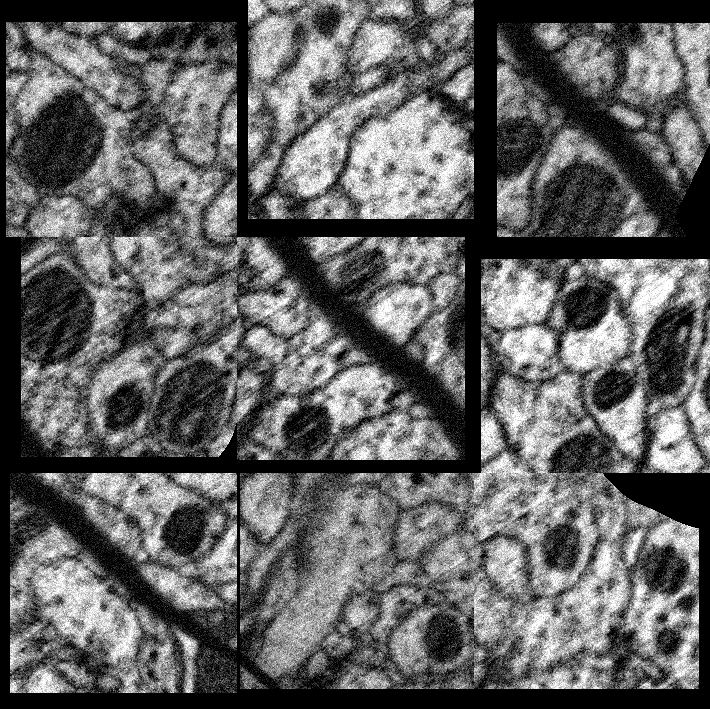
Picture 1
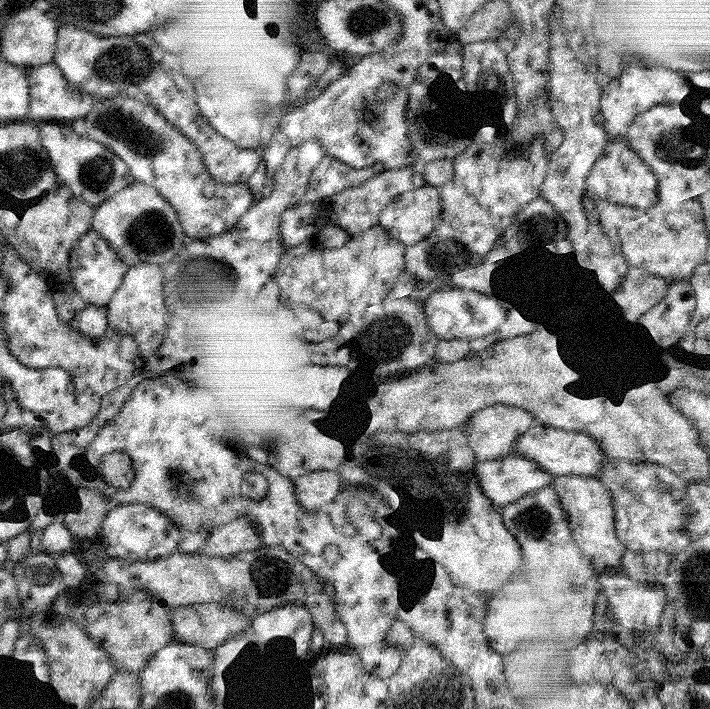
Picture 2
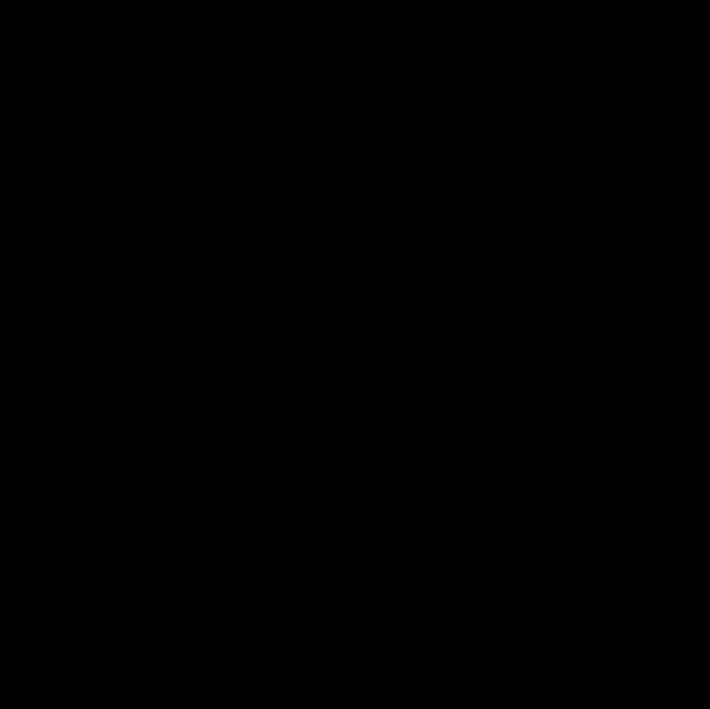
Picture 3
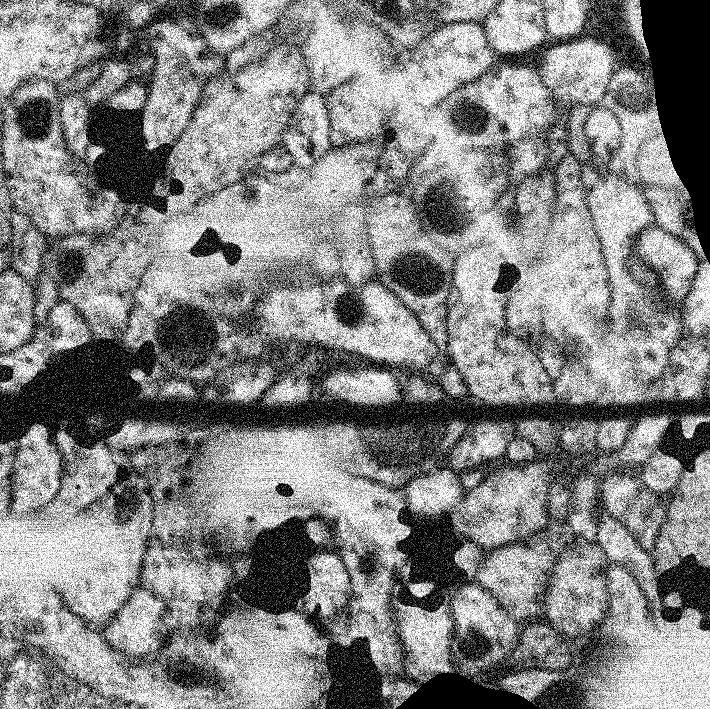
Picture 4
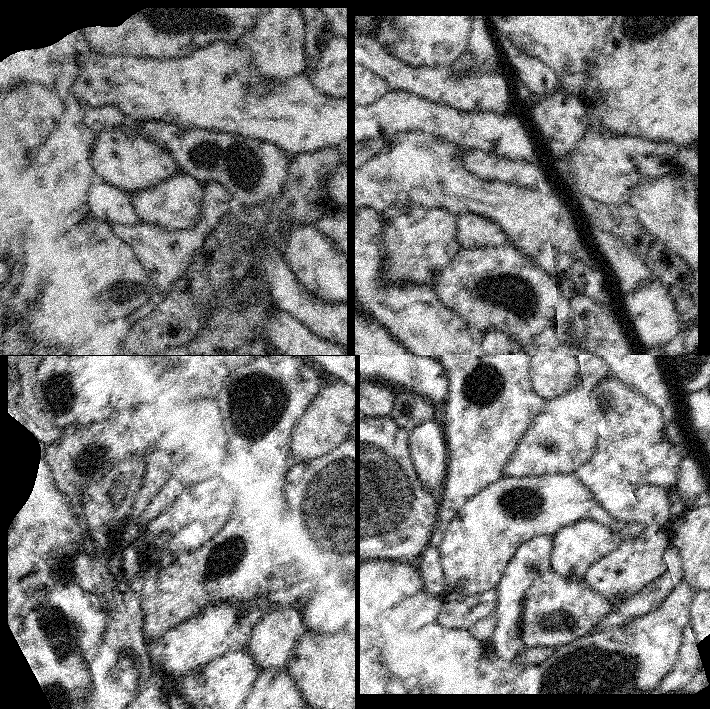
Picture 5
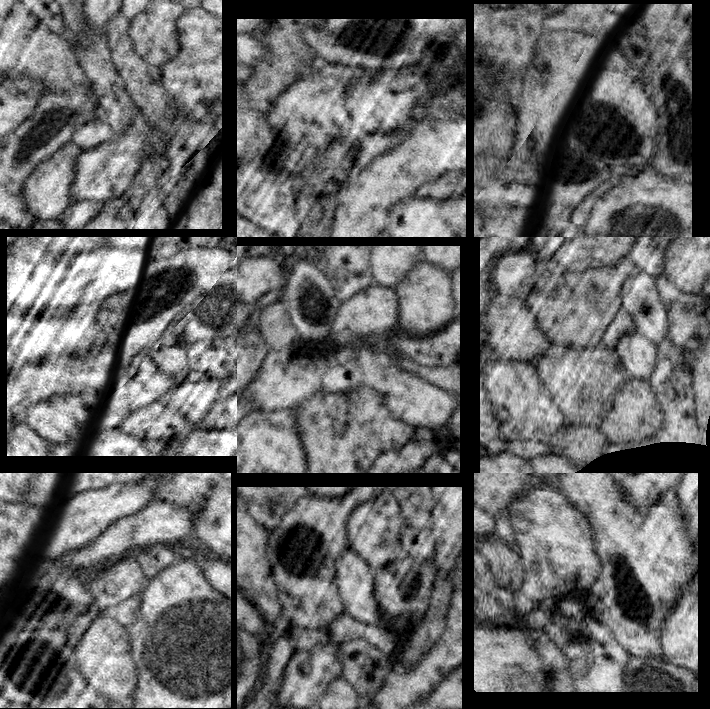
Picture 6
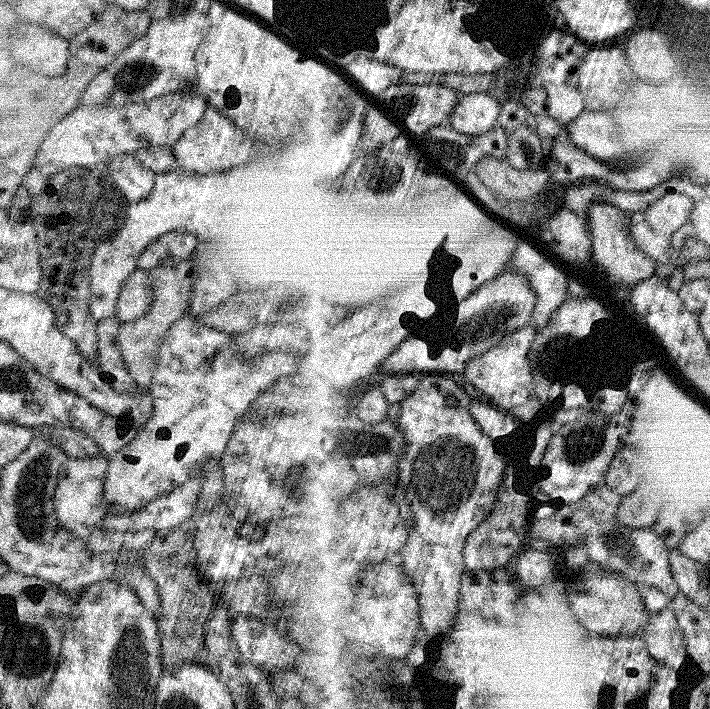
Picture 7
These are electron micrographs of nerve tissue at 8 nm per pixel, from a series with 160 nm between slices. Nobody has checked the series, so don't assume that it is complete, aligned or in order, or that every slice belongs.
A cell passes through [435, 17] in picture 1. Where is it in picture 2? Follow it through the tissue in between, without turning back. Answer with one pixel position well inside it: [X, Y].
[313, 491]

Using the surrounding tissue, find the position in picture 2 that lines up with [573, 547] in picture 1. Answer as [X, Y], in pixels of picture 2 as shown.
[674, 128]

